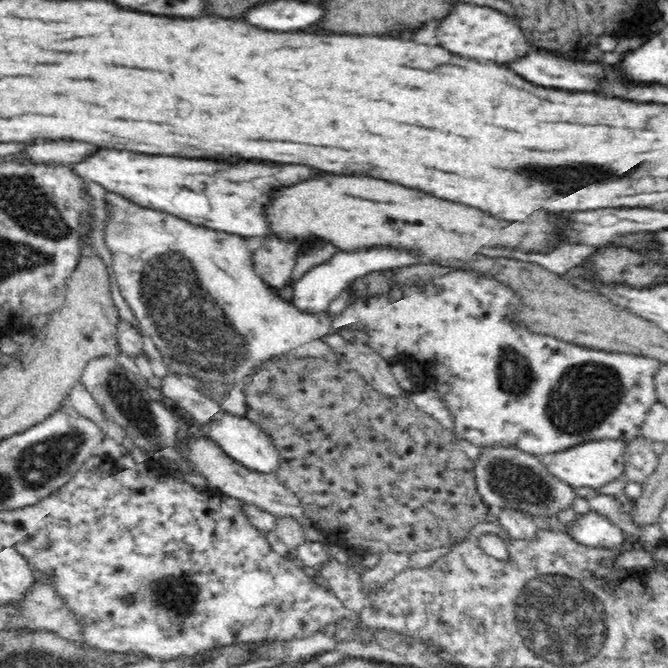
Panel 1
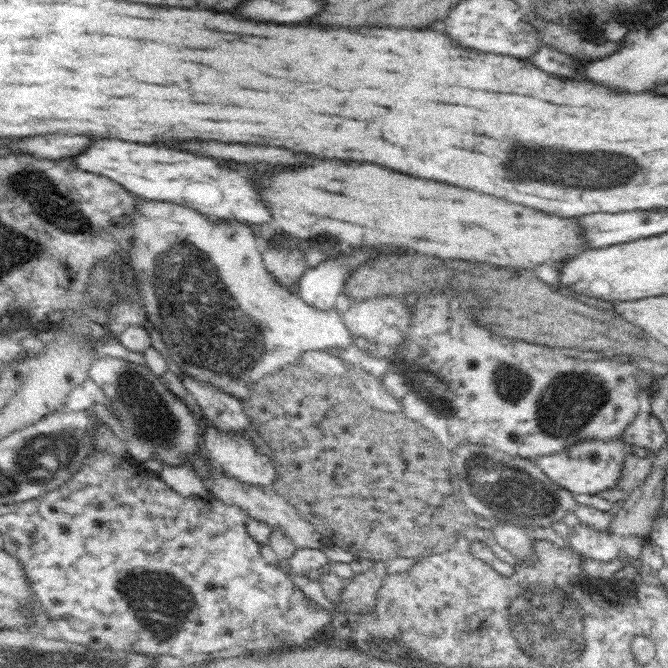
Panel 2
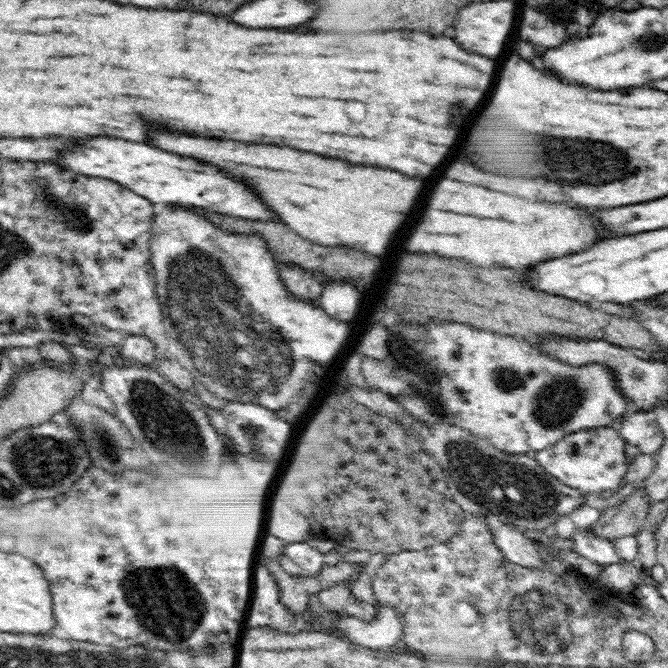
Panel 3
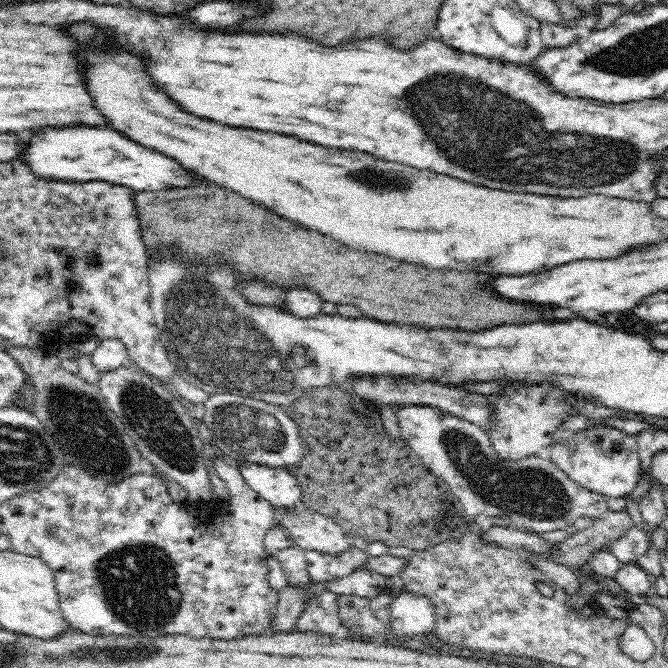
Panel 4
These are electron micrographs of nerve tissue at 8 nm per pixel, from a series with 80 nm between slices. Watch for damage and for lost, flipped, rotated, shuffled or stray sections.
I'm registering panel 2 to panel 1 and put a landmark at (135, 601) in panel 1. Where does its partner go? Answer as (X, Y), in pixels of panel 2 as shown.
(124, 608)

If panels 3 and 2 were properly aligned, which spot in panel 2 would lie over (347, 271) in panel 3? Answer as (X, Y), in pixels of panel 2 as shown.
(320, 260)

